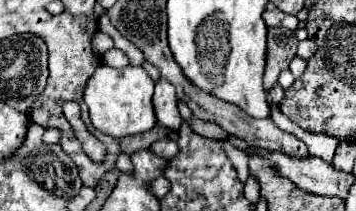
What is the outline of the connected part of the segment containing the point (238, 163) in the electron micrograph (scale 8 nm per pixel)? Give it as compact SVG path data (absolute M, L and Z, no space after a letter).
M219 139L219 143L221 143L223 151L227 153L227 157L229 157L231 165L237 169L237 175L239 175L239 179L245 183L245 181L247 181L247 177L249 177L249 167L247 167L249 155L247 155L245 151L241 151L241 149L233 147L233 145L229 143L229 139Z

